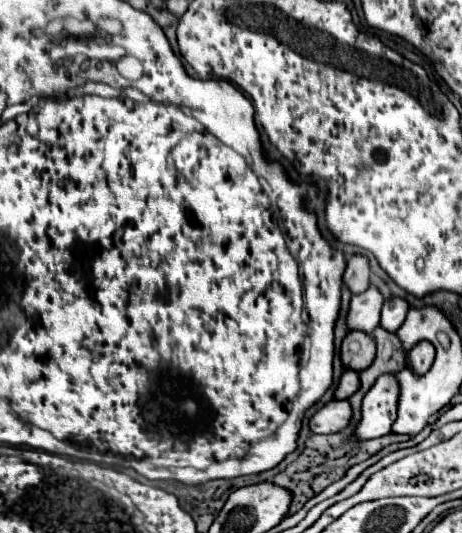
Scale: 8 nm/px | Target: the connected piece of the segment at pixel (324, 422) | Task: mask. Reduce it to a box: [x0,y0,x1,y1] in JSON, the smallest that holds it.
[309,400,353,434]

